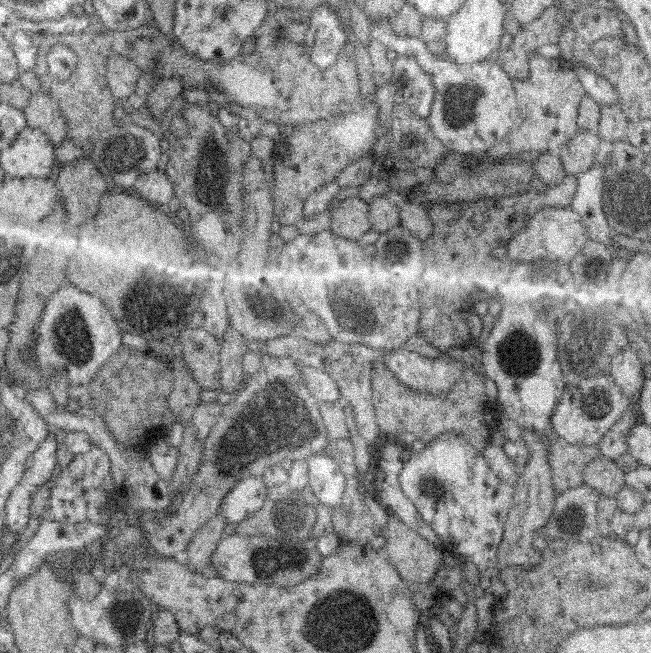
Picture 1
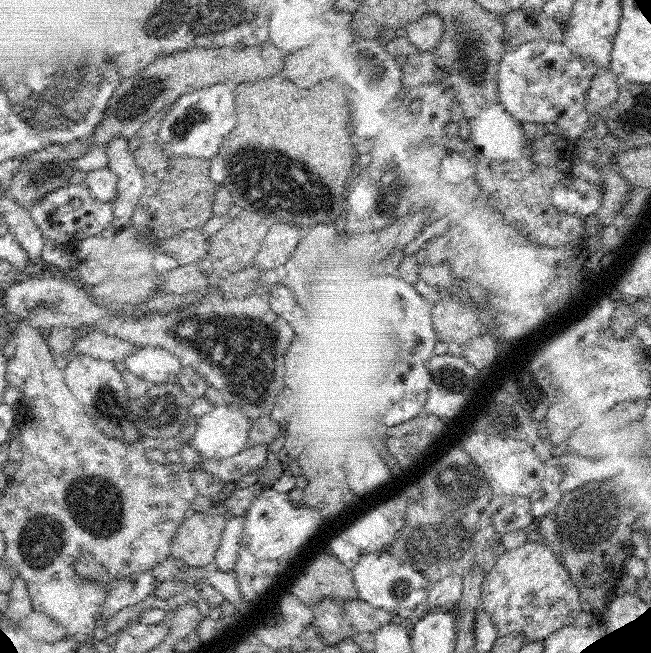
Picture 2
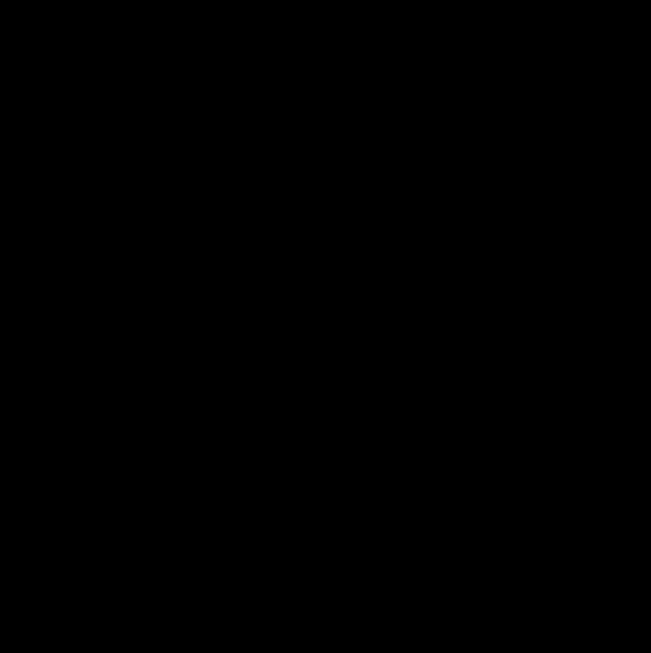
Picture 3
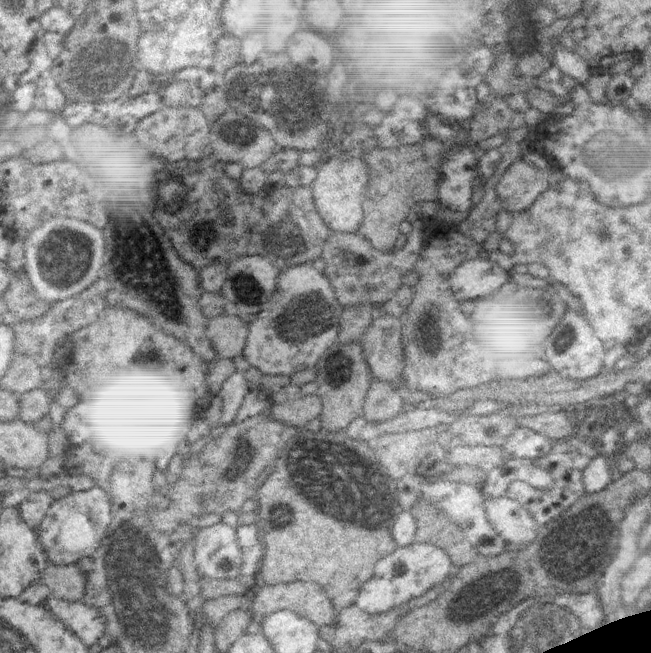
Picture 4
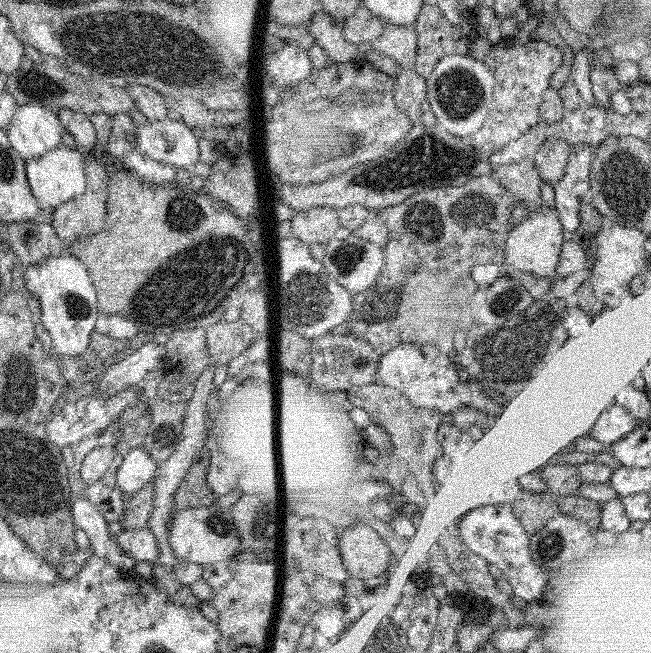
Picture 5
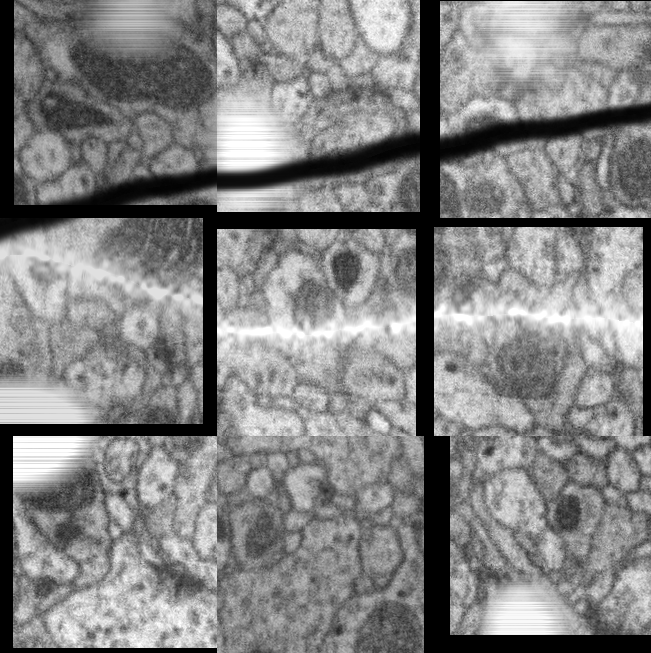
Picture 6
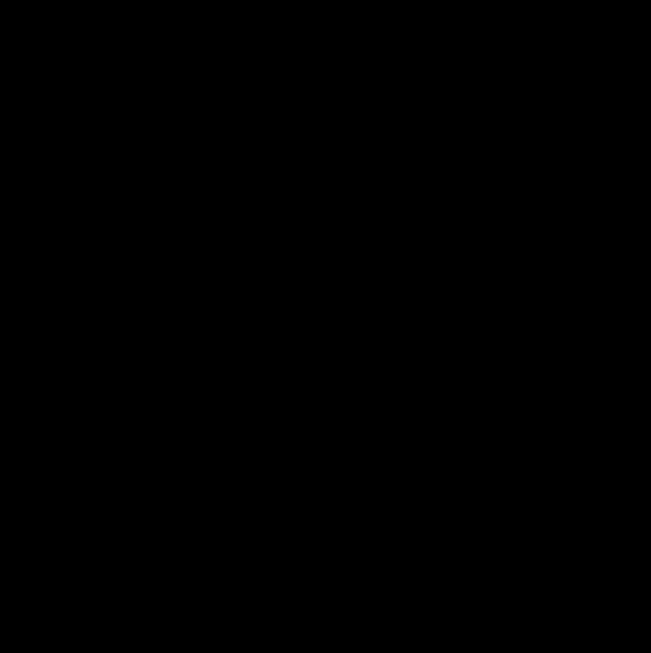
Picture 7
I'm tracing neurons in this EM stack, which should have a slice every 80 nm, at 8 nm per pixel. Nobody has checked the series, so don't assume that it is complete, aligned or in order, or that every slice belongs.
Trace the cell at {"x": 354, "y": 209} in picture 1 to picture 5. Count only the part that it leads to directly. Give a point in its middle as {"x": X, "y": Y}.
{"x": 315, "y": 226}

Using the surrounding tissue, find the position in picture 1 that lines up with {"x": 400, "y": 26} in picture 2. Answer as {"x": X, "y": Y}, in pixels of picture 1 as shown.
{"x": 107, "y": 103}

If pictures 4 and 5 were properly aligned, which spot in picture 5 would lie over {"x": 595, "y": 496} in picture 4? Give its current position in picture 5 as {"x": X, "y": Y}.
{"x": 63, "y": 507}

